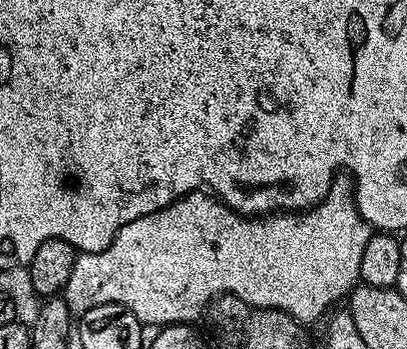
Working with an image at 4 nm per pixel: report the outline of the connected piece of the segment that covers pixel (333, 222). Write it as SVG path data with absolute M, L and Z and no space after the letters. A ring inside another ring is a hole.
M340 174L335 177L328 193L320 203L307 210L288 211L281 210L275 214L261 216L259 218L249 218L233 212L215 195L207 191L190 192L182 200L173 200L162 210L154 214L146 214L126 226L114 238L114 242L106 250L101 252L79 253L74 262L74 274L70 274L70 282L62 293L62 299L67 302L68 308L73 314L81 314L94 307L103 304L117 304L132 310L134 315L144 326L156 324L155 326L167 326L169 324L186 324L196 322L196 319L203 317L208 311L208 305L223 294L225 296L237 296L242 298L251 308L277 308L280 312L288 312L293 319L299 320L301 325L308 326L311 320L316 320L324 311L327 313L333 307L332 303L336 299L347 297L348 293L356 287L360 280L360 267L362 266L362 253L366 251L366 242L374 235L373 229L366 221L360 217L360 211L356 208L356 193L354 191L354 181L347 174Z

